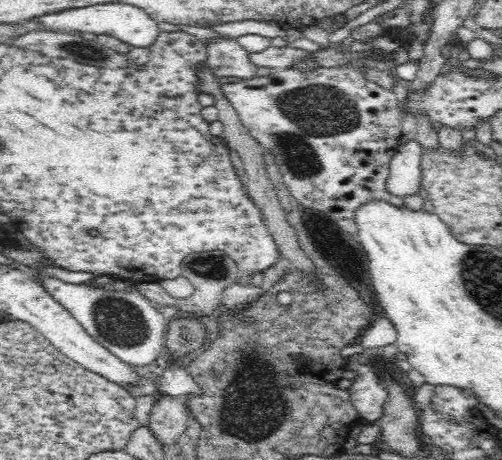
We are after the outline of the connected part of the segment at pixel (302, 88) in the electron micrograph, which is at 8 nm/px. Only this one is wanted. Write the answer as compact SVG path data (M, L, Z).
M350 58L350 61L345 64L338 64L337 66L318 66L314 71L306 71L306 73L292 68L272 69L268 76L263 77L256 75L252 80L242 78L240 81L230 81L230 83L218 81L219 95L227 101L230 108L234 109L235 116L238 117L240 123L246 127L250 135L254 137L263 149L267 149L271 153L282 174L284 183L288 186L289 192L299 201L300 205L302 205L307 212L319 212L327 215L327 217L332 219L342 231L351 235L355 235L355 223L353 223L351 216L352 206L358 205L367 198L382 198L394 203L400 201L396 194L392 194L392 192L388 191L387 179L370 179L372 173L376 173L376 171L378 171L378 175L382 175L382 177L388 175L388 165L384 165L382 157L378 157L378 155L380 155L380 151L394 149L396 143L399 143L399 137L402 136L400 133L400 104L392 90L384 89L364 76L365 68L366 65L364 65L362 59Z

